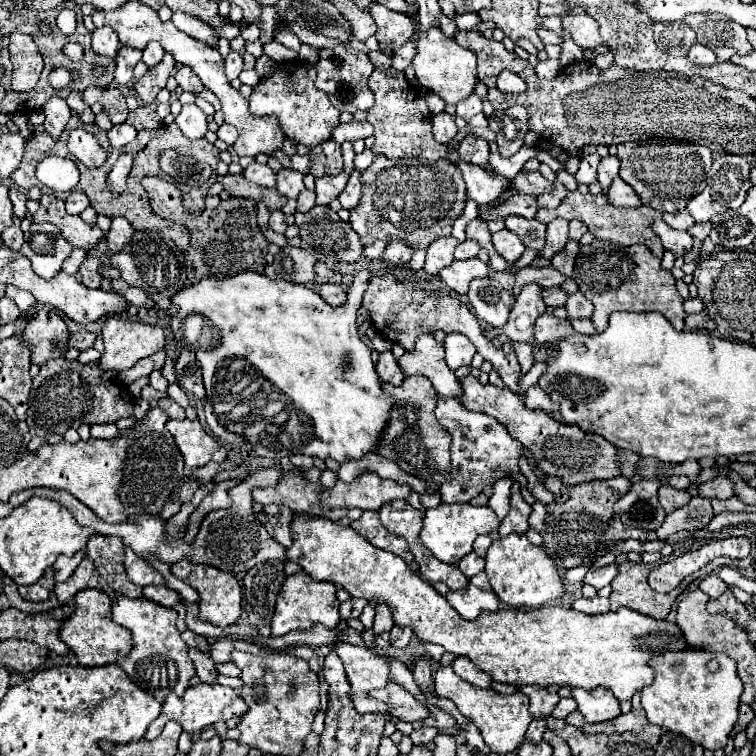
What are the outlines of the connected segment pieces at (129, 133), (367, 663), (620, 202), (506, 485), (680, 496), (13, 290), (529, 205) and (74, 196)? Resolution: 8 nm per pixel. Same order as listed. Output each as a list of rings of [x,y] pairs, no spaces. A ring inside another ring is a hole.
[[[128,122],[112,126],[112,130],[108,132],[108,140],[116,148],[122,148],[122,146],[130,144],[134,138],[136,138],[136,128],[132,124],[128,124]]]
[[[346,642],[336,644],[336,652],[344,662],[344,670],[348,674],[352,686],[352,702],[360,714],[366,712],[390,712],[388,704],[374,700],[368,696],[372,688],[382,688],[388,684],[390,676],[390,662],[384,656],[378,656],[372,648],[366,646],[352,646]]]
[[[616,176],[610,190],[606,192],[606,196],[608,196],[608,202],[616,204],[616,206],[626,206],[626,208],[640,208],[642,206],[640,196],[620,176]]]
[[[502,478],[494,482],[494,494],[488,500],[488,506],[496,512],[496,516],[502,520],[508,514],[508,506],[510,506],[510,486],[512,486],[512,478]]]
[[[660,486],[660,504],[666,512],[672,512],[684,504],[690,502],[690,492],[688,490],[676,490],[672,486]]]
[[[6,286],[6,296],[16,302],[16,306],[22,310],[22,314],[26,314],[28,310],[32,310],[34,304],[36,304],[36,298],[30,292],[18,290],[16,286]]]
[[[516,194],[512,198],[508,198],[504,204],[498,204],[492,210],[482,210],[478,216],[482,220],[496,220],[496,218],[506,218],[510,214],[522,216],[522,218],[534,218],[538,212],[538,204],[536,204],[536,196],[530,194]]]
[[[74,190],[74,192],[66,198],[66,210],[68,210],[68,214],[82,214],[88,206],[90,206],[90,202],[88,202],[86,194],[80,192],[80,190]]]

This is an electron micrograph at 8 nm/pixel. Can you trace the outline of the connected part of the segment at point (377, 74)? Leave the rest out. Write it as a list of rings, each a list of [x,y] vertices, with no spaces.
[[[374,70],[370,74],[368,86],[376,96],[376,104],[368,110],[366,118],[374,126],[374,154],[384,154],[386,158],[426,158],[430,162],[448,158],[450,148],[438,144],[432,136],[432,114],[424,96],[406,82],[404,74],[388,76],[382,70]]]

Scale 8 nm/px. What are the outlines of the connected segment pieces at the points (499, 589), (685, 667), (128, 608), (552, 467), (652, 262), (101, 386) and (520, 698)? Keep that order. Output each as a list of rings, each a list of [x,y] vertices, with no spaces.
[[[510,534],[494,542],[490,536],[478,536],[478,540],[474,542],[474,552],[482,558],[486,556],[484,560],[486,560],[486,574],[490,578],[490,586],[496,592],[496,596],[508,606],[538,608],[564,594],[564,582],[558,574],[554,560],[540,546],[530,544],[530,540],[524,534]]]
[[[680,650],[666,652],[650,660],[656,678],[642,690],[642,708],[646,718],[670,732],[690,738],[708,750],[726,746],[728,734],[738,720],[738,704],[742,680],[736,674],[736,662],[724,652],[710,650]]]
[[[118,594],[112,604],[112,620],[128,628],[134,640],[130,654],[120,658],[116,664],[130,676],[130,680],[134,680],[134,684],[152,694],[158,702],[162,702],[170,692],[182,696],[188,688],[188,680],[196,674],[194,662],[188,656],[188,644],[176,628],[176,618],[178,612],[174,608],[164,608],[148,598],[128,598]]]
[[[466,376],[462,382],[464,396],[460,402],[474,412],[484,412],[496,418],[500,424],[506,426],[506,430],[516,438],[518,442],[524,444],[532,452],[532,458],[536,460],[536,466],[546,474],[546,476],[556,476],[564,484],[584,484],[592,480],[610,480],[620,474],[620,458],[616,448],[604,440],[602,436],[582,432],[576,426],[560,424],[556,422],[550,414],[542,410],[528,410],[518,394],[514,394],[508,388],[496,388],[492,384],[482,386],[476,378]]]
[[[592,242],[588,246],[580,246],[580,254],[574,264],[572,280],[578,284],[580,292],[594,304],[592,322],[596,332],[602,332],[608,326],[608,316],[614,310],[628,312],[660,312],[664,318],[676,328],[684,330],[684,310],[682,298],[676,290],[676,282],[672,272],[660,266],[660,258],[656,258],[650,248],[638,246],[618,246],[608,242]]]
[[[66,358],[48,360],[38,376],[32,382],[26,424],[30,426],[32,440],[28,444],[30,452],[36,452],[50,434],[64,434],[68,428],[80,428],[82,424],[102,424],[102,422],[116,422],[118,418],[132,416],[134,398],[128,388],[114,380],[102,378],[102,368],[98,362],[80,364],[68,362]]]
[[[438,666],[434,672],[434,684],[436,684],[438,696],[450,698],[458,706],[458,710],[476,724],[476,728],[482,732],[484,742],[492,748],[492,752],[508,754],[508,752],[514,752],[522,744],[526,728],[532,722],[530,712],[528,712],[526,694],[514,692],[512,696],[508,696],[508,694],[498,694],[492,688],[480,690],[480,688],[464,682],[460,676],[456,676],[452,666]]]

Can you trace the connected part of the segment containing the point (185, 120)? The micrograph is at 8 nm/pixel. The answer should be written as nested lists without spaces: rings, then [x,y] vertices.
[[[186,104],[182,106],[180,114],[174,120],[178,124],[178,128],[184,132],[184,136],[188,136],[190,140],[198,140],[204,136],[204,132],[208,130],[208,120],[206,114],[196,106],[196,104]]]

